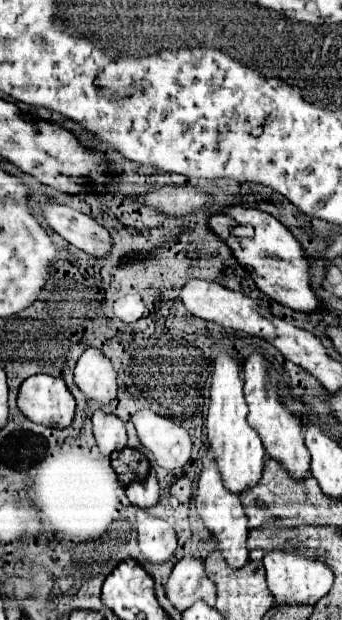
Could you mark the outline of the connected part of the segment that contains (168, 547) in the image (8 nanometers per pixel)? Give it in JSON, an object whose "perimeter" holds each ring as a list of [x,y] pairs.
{"perimeter":[[[137,510],[137,534],[141,552],[153,564],[163,564],[177,548],[175,530],[165,520],[155,518],[145,510]]]}

